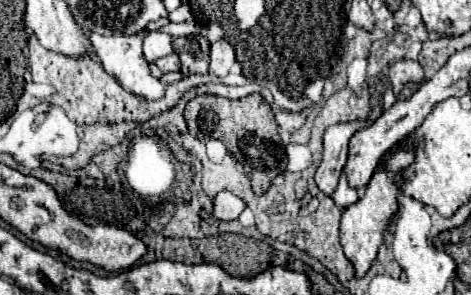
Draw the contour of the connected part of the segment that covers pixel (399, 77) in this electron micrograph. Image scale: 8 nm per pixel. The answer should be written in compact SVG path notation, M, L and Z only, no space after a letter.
M400 60L400 62L396 62L396 64L390 68L388 78L390 78L392 90L394 90L396 98L398 98L400 92L402 92L402 88L404 88L406 84L410 84L410 82L418 84L418 82L422 82L426 76L424 76L424 70L422 70L422 66L420 66L418 62L414 62L414 60Z

